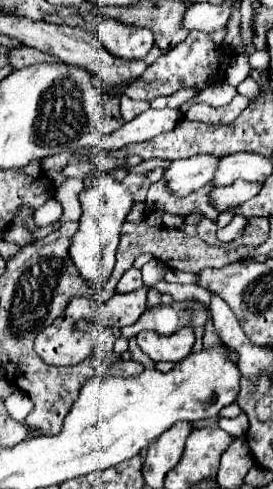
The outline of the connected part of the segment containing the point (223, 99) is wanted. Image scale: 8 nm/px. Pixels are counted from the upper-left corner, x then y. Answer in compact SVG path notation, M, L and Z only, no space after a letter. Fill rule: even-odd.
M221 82L221 84L205 88L201 94L197 94L197 96L185 102L181 111L184 113L188 110L188 102L205 102L209 106L225 106L225 104L231 102L231 98L235 94L237 94L237 90L233 86L229 86L227 82Z

